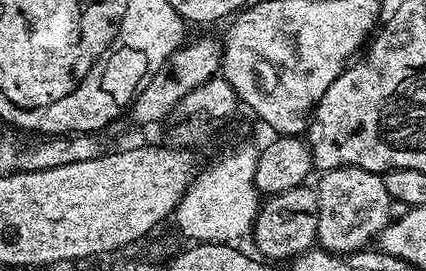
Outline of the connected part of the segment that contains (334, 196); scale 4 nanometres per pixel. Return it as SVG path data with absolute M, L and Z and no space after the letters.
M337 167L322 173L315 184L317 194L316 243L333 253L364 251L390 223L393 201L380 173L360 167Z

